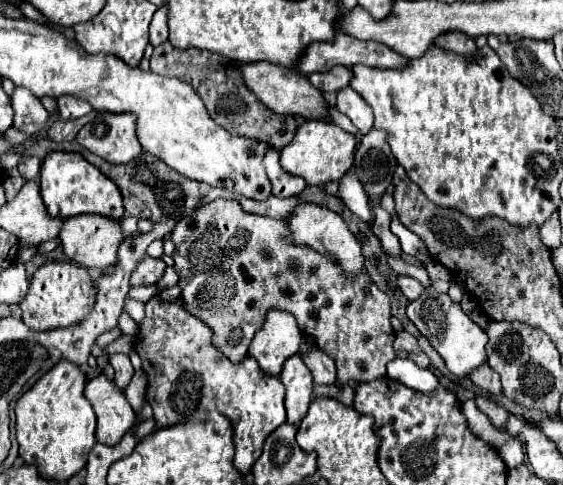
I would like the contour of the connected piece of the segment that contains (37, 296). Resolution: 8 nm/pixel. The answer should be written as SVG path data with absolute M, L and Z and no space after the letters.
M46 262L32 276L30 290L20 302L22 320L30 330L54 330L70 328L80 324L96 306L96 284L86 268L74 266L72 262Z

